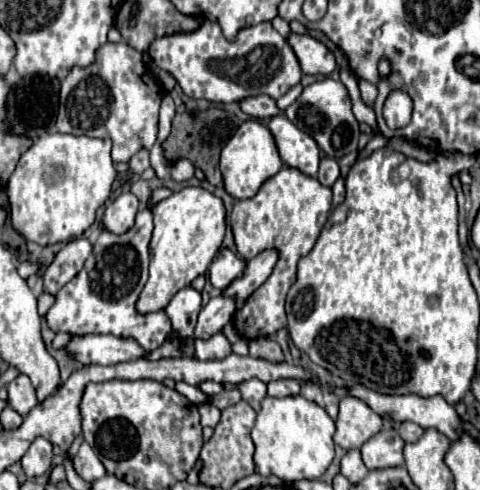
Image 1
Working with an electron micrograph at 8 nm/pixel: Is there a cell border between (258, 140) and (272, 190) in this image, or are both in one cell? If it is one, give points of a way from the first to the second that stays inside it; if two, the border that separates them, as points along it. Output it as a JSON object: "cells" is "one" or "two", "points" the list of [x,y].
{"cells":"two","points":[[237,200],[254,197],[259,192],[259,189],[284,166]]}

